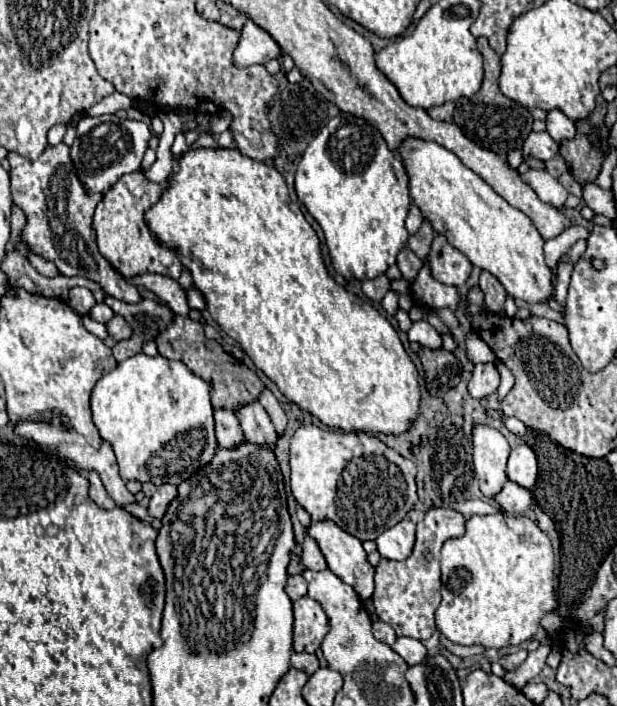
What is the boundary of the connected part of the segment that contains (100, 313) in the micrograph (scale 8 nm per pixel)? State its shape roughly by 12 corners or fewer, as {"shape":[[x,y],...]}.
{"shape":[[96,304],[86,316],[108,322],[114,312],[106,304]]}

